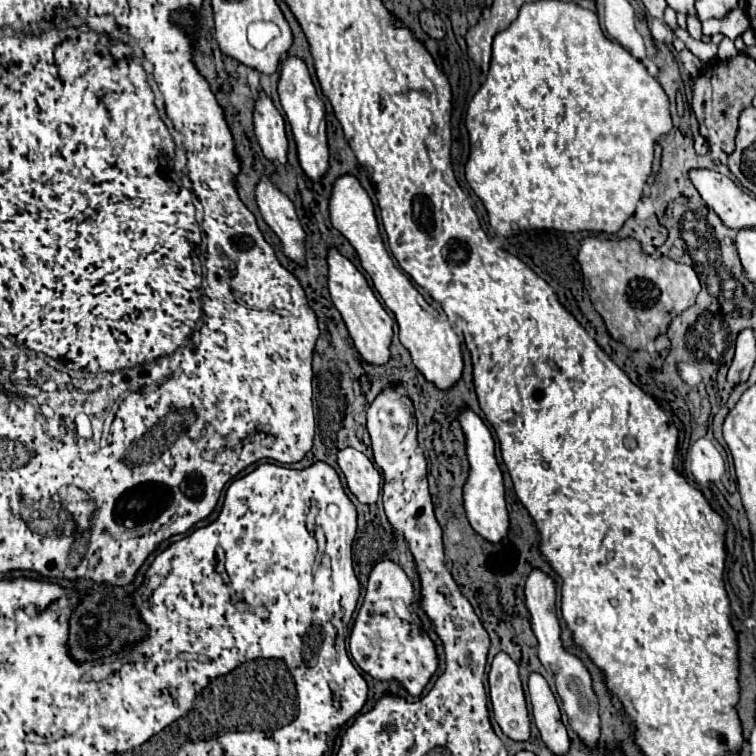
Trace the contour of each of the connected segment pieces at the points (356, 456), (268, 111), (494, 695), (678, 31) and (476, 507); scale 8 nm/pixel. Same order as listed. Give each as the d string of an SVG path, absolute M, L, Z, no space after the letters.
M347 447L337 453L337 462L340 471L344 473L350 491L362 501L362 503L376 503L380 495L380 483L382 477L376 469L376 465L356 449Z
M258 93L256 97L254 129L264 157L272 163L286 165L288 161L286 123L266 93Z
M498 653L494 657L488 685L494 719L504 735L508 735L512 741L528 741L530 717L526 709L522 681L518 675L518 665L506 653Z
M676 27L676 29L674 29L674 35L676 35L678 39L682 39L684 45L686 45L686 49L692 51L702 63L708 63L710 59L716 57L716 45L714 45L714 43L702 43L702 41L696 41L696 39L692 39L682 27Z
M470 409L460 413L460 425L466 435L466 453L470 461L470 475L464 485L464 509L468 515L468 521L472 529L482 535L490 543L500 543L508 535L508 511L504 501L504 485L502 485L502 471L498 467L496 455L494 455L494 439L490 429L484 425L484 421Z

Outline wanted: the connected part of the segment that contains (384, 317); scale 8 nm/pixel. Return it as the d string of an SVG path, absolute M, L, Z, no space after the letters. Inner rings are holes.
M336 247L328 249L328 269L330 269L328 289L330 289L332 303L342 313L342 319L344 319L344 323L348 327L348 333L350 333L358 353L370 365L386 365L390 361L392 327L394 327L392 317L382 307L382 303L376 299L376 295L374 295L372 287L368 285L366 277Z

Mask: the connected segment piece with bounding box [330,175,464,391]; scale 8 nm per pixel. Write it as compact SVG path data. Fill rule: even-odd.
M344 175L336 179L330 197L330 219L332 225L352 243L362 267L372 277L374 289L380 293L386 309L394 313L400 327L400 343L410 351L416 369L426 377L426 381L436 385L440 391L448 391L452 385L458 383L464 371L460 337L454 333L448 319L442 317L430 303L426 303L426 299L418 293L418 289L412 285L406 273L394 265L390 253L382 243L378 221L374 215L374 205L356 177Z

